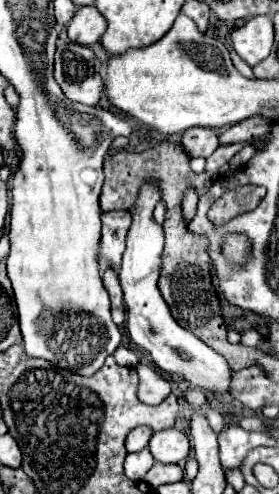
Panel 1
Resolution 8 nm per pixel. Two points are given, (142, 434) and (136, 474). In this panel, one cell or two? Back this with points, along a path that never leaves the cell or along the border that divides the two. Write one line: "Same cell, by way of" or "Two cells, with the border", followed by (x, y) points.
Two cells, with the border (127, 453), (135, 453), (147, 448)

